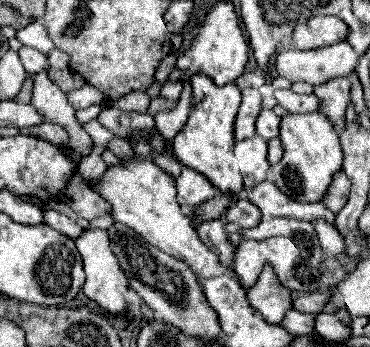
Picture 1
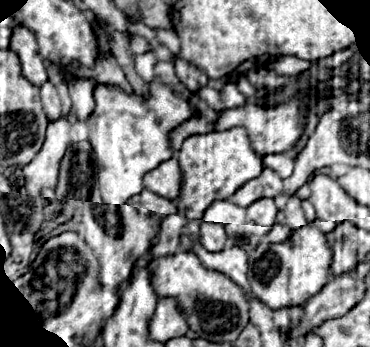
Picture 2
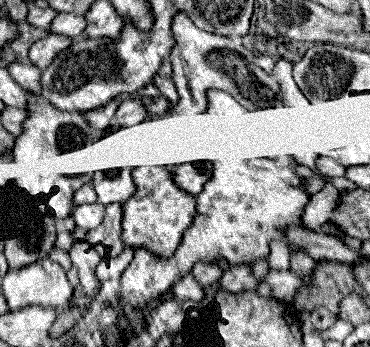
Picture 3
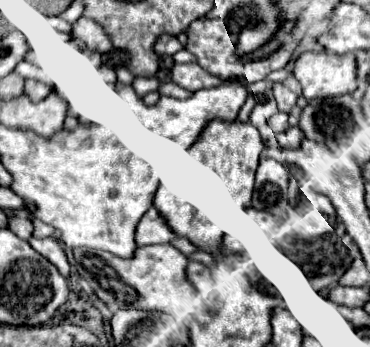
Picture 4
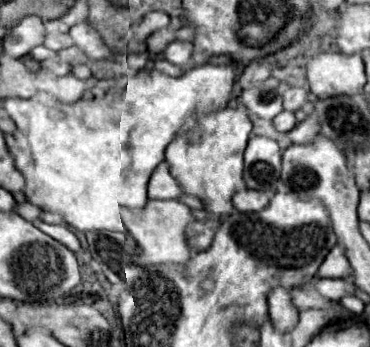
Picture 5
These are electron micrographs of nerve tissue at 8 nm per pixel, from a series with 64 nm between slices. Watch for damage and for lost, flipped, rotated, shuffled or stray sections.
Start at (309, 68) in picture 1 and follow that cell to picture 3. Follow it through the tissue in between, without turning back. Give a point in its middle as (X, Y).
(43, 282)

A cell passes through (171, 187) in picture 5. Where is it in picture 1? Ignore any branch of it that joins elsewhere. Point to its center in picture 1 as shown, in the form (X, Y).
(193, 190)

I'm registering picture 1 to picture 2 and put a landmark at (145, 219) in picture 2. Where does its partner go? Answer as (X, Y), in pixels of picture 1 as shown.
(186, 253)

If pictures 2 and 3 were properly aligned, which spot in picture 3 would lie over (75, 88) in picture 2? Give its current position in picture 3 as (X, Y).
(313, 185)

